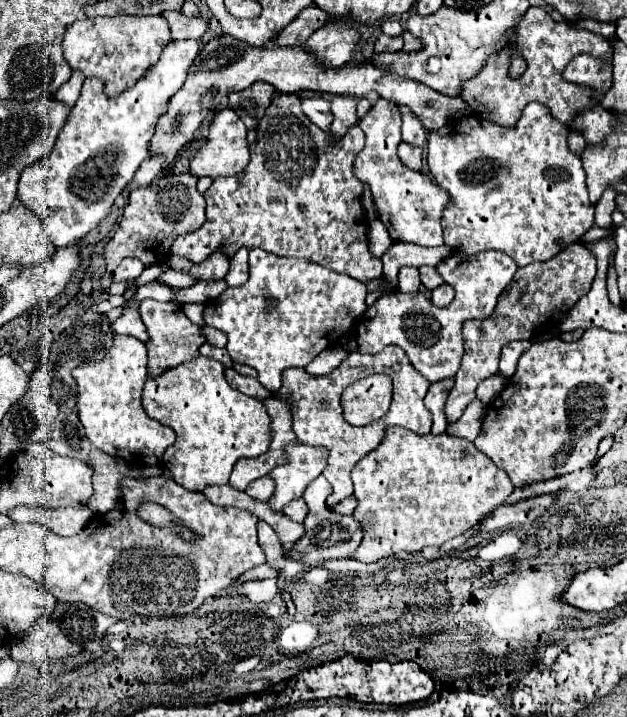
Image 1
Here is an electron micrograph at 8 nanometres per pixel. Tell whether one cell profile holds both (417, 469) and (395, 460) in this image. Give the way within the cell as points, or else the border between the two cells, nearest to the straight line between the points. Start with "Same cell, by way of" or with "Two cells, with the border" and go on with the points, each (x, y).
Same cell, by way of (412, 455)

